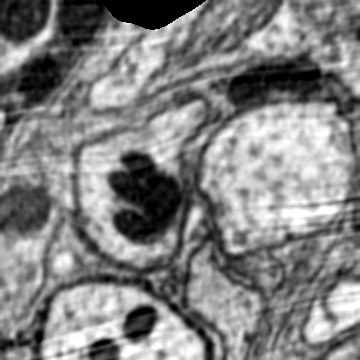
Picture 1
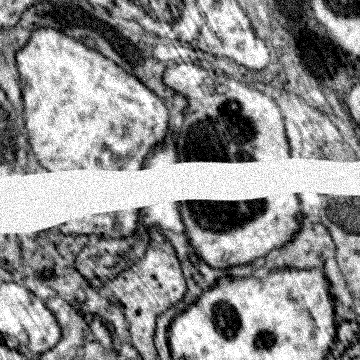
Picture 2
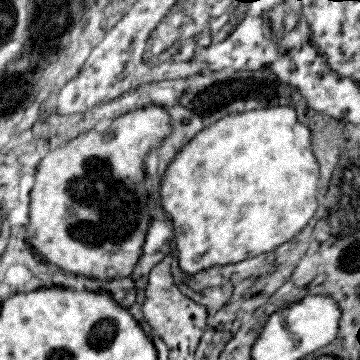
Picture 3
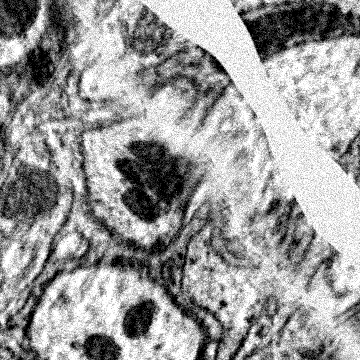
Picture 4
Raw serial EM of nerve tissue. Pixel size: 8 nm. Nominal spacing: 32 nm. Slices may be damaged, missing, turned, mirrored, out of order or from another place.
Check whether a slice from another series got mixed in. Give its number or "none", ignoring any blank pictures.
none

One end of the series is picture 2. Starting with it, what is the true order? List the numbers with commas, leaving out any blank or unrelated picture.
2, 3, 1, 4

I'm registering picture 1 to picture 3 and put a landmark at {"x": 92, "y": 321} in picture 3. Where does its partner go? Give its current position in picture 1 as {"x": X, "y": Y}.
{"x": 128, "y": 312}

